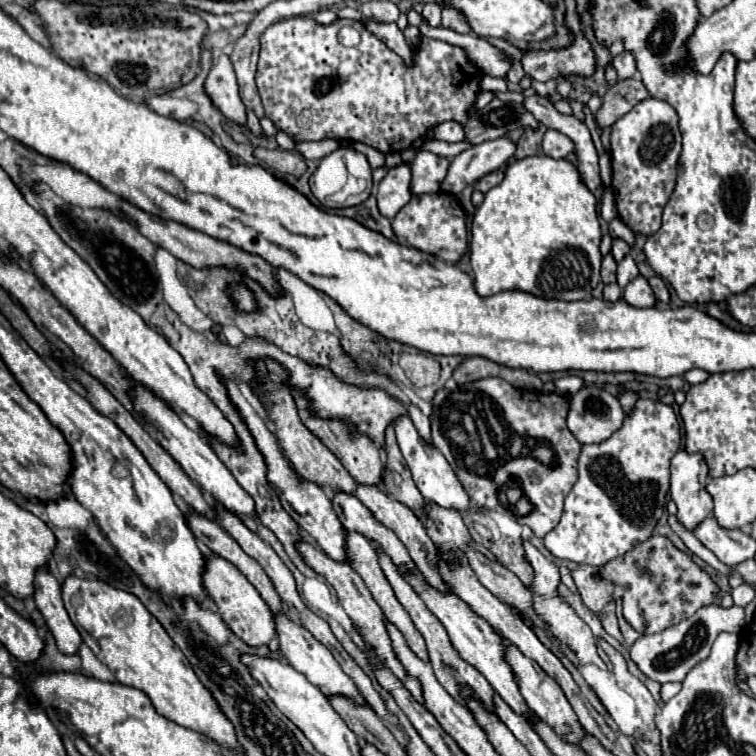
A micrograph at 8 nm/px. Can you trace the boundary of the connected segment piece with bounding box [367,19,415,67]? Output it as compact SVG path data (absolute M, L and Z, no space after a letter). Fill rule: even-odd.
M367 19L367 29L377 37L381 39L391 51L395 51L403 61L405 65L415 65L415 55L413 55L413 49L405 43L405 37L403 33L397 29L395 23L373 23Z

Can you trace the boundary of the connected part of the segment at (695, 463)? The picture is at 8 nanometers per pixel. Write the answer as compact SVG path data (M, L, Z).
M681 449L671 459L671 499L679 509L681 523L689 531L713 513L713 497L705 489L707 483L709 467L701 453Z

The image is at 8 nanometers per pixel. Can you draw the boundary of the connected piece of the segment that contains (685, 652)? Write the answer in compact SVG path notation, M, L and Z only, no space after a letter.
M719 605L703 607L693 617L689 617L689 619L681 621L679 625L673 625L657 635L641 635L631 645L629 657L641 669L641 673L645 673L649 679L653 679L657 683L667 683L667 681L681 683L695 665L699 665L701 661L705 661L709 657L711 645L719 633L723 633L723 631L739 633L743 629L743 623L745 623L743 607L735 607L735 605L731 609L723 609Z

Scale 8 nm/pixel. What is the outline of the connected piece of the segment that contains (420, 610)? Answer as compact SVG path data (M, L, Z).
M371 541L371 545L373 545L373 549L377 551L379 565L381 565L381 569L383 569L383 573L385 573L389 585L393 587L397 601L399 601L399 603L403 605L403 609L409 613L411 621L415 623L417 631L423 635L423 639L425 639L425 643L427 643L429 659L431 659L431 665L433 665L433 671L435 671L437 681L449 691L449 695L453 695L453 699L461 701L461 697L457 695L457 679L461 679L461 683L469 683L469 687L473 687L473 691L477 691L477 695L481 695L481 699L485 699L485 705L487 705L489 709L493 709L493 693L495 693L495 691L493 691L493 687L489 687L489 681L487 681L473 665L465 663L465 661L459 657L459 653L455 651L455 647L453 647L451 641L449 641L449 635L445 635L445 627L441 627L441 623L437 623L437 619L433 619L433 613L425 607L425 603L421 603L421 599L417 599L417 595L413 595L413 589L409 587L409 583L405 583L405 579L401 579L401 575L399 575L397 567L393 565L391 557L379 547L379 543L377 543L377 541Z

